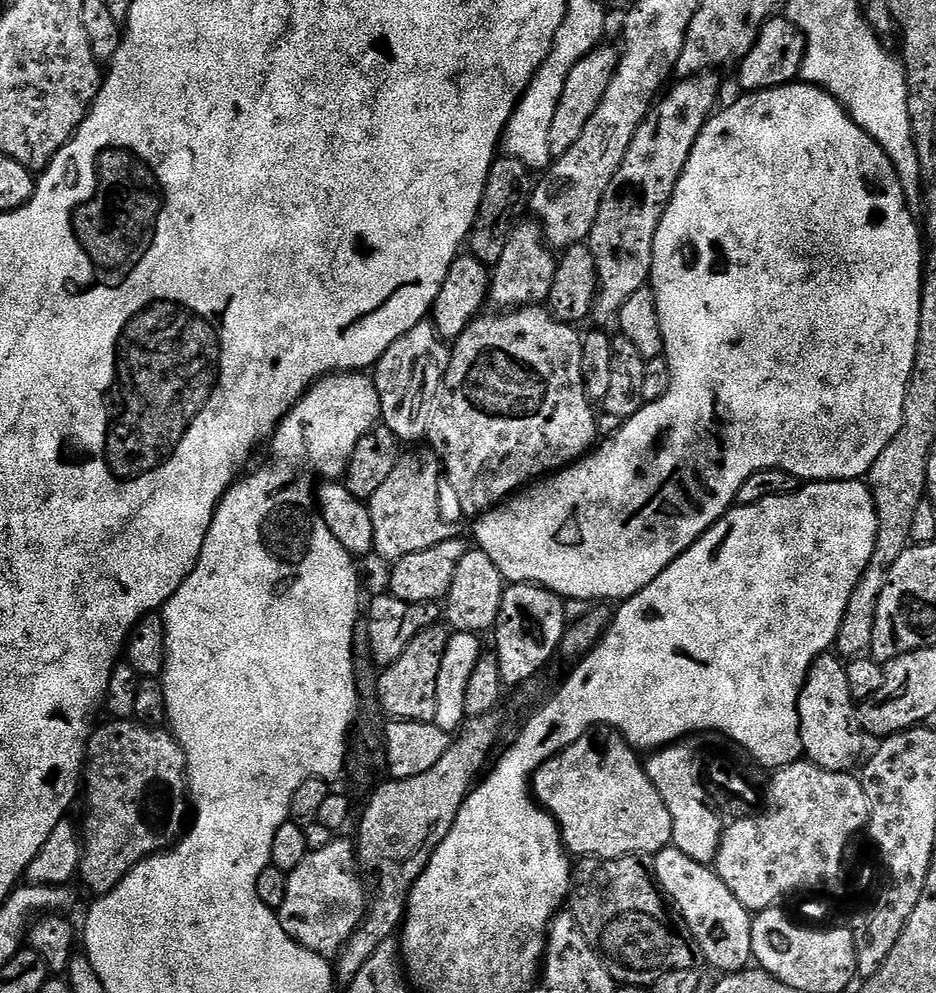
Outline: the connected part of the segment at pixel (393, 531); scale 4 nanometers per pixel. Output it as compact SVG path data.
M408 452L401 455L398 466L390 473L390 478L382 482L382 486L367 501L370 510L370 522L374 522L374 552L387 562L395 562L406 558L406 554L418 554L418 550L430 550L430 546L438 546L438 542L453 539L454 532L444 521L440 513L440 484L442 488L442 465L435 452Z

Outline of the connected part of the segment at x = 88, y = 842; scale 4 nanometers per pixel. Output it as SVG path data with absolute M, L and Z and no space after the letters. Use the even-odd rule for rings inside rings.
M135 719L131 720L112 720L111 722L107 722L108 724L101 723L99 727L95 729L92 733L92 738L88 742L88 750L86 753L86 796L88 792L88 813L85 814L84 818L86 820L86 830L84 829L82 834L82 855L80 858L80 870L78 873L78 880L79 883L84 883L86 887L89 888L90 891L96 892L95 895L97 897L101 897L106 895L110 890L114 890L118 887L118 885L122 882L122 878L126 878L126 874L133 868L134 866L138 866L143 860L148 859L149 856L159 853L161 849L165 846L171 846L176 843L177 840L180 839L182 833L185 831L186 828L186 820L184 824L184 815L189 815L190 812L190 797L188 794L188 774L187 770L188 767L186 766L186 760L184 758L184 751L180 749L180 743L176 740L176 737L172 735L171 731L168 730L161 730L159 727L156 726L149 726L147 724L142 724L137 722Z

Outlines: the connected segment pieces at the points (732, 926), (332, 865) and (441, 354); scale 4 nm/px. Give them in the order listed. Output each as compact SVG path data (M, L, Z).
M674 846L655 853L655 860L654 879L661 893L671 903L672 900L676 903L676 908L684 919L683 927L690 933L703 959L705 956L720 974L742 972L747 969L752 960L754 916L746 906L742 906L742 902L738 902L738 898L734 898L734 894L730 894L730 886L722 882L715 867L694 862L694 858L686 858L686 854L682 854L682 850Z
M332 840L321 848L313 847L302 866L288 873L286 902L278 910L282 930L306 950L325 958L340 955L344 943L353 936L370 903L366 880L358 867L358 852L348 840Z
M425 322L402 334L376 364L374 379L380 399L380 418L383 427L389 428L397 440L423 441L427 437L430 418L448 369L449 351L449 345L441 338L436 325Z

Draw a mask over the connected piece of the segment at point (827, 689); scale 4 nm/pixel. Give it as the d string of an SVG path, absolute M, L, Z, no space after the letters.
M819 656L810 666L798 698L798 718L803 755L811 763L831 772L852 772L855 764L861 763L865 755L866 736L858 719L858 701L850 694L850 678L846 678L845 661L839 656Z

